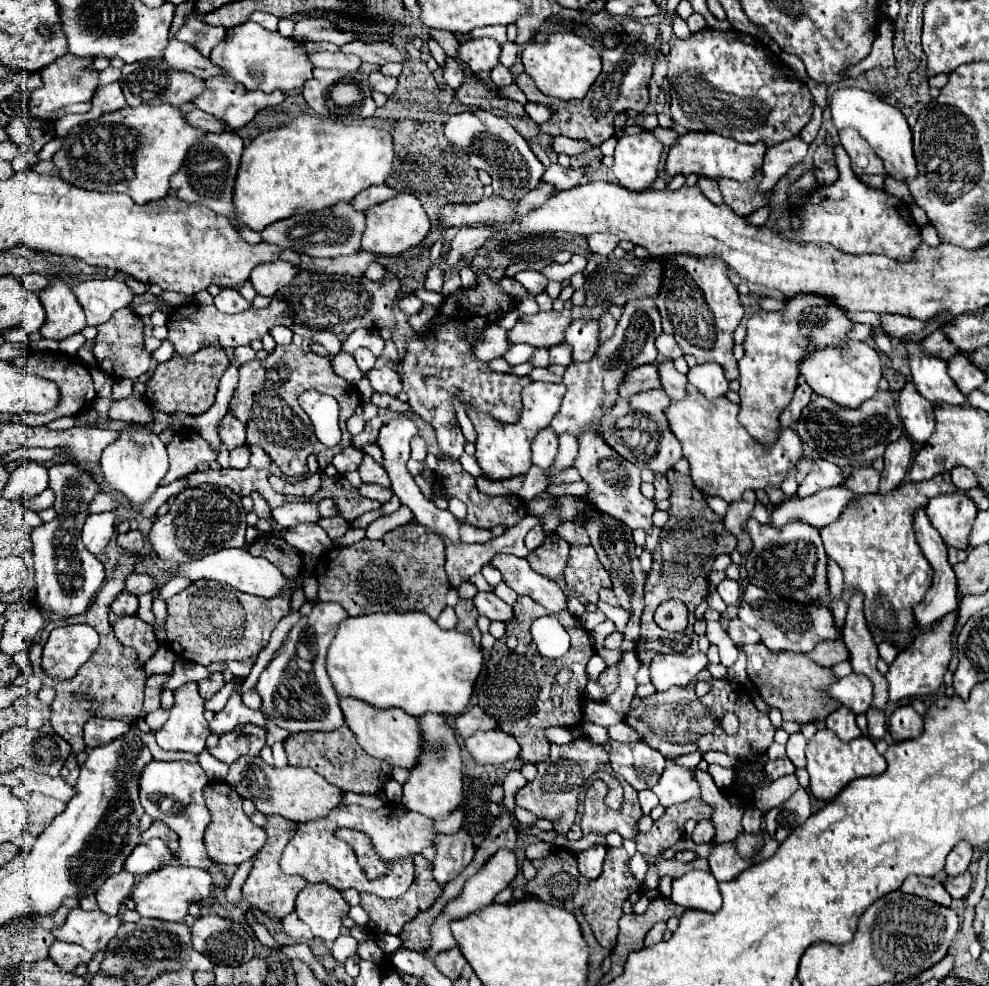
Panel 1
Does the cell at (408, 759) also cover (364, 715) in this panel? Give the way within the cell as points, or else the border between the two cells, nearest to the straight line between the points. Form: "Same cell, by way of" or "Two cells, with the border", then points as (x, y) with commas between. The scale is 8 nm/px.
Same cell, by way of (383, 742)

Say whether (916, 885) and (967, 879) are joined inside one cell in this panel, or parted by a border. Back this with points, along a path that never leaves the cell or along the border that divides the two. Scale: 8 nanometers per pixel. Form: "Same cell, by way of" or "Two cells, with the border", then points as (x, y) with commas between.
Two cells, with the border (941, 878), (945, 890), (952, 896), (952, 899)

